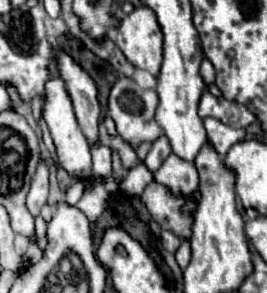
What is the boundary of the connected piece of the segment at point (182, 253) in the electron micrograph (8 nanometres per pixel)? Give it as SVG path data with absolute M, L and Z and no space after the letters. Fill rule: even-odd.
M183 241L183 243L181 243L181 247L179 247L179 249L177 249L177 253L175 253L177 265L179 265L181 269L185 269L185 267L189 265L189 257L191 257L191 247L189 247L189 243L187 243L187 241Z

